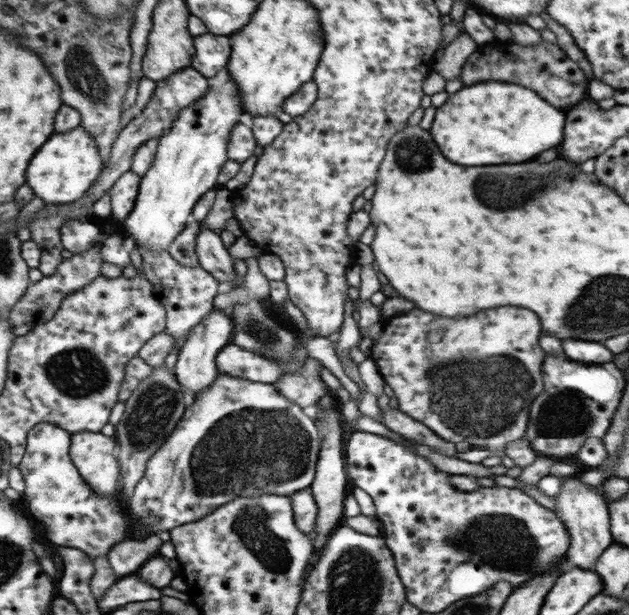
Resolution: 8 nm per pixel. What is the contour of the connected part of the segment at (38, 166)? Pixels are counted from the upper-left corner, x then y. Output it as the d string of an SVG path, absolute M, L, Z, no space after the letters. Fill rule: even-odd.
M83 125L69 131L55 135L47 147L31 161L31 181L29 185L33 191L44 200L44 203L51 205L65 205L82 200L87 192L90 192L97 183L105 169L105 159L102 150L99 149L97 137L93 137Z

